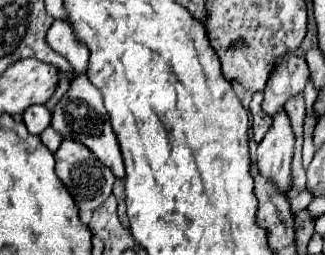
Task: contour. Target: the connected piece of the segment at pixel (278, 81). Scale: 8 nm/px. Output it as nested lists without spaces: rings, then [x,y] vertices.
[[[295,55],[283,59],[273,71],[275,73],[267,81],[265,101],[263,101],[263,111],[269,117],[275,117],[291,97],[303,93],[309,81],[309,69],[305,59]]]

